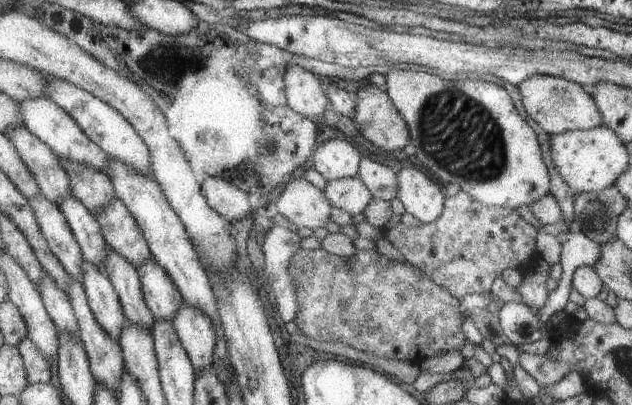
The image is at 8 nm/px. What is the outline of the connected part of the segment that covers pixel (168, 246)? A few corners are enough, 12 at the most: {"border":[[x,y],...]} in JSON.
{"border":[[120,159],[108,175],[185,303],[218,333],[216,371],[239,385],[218,295],[156,178]]}

